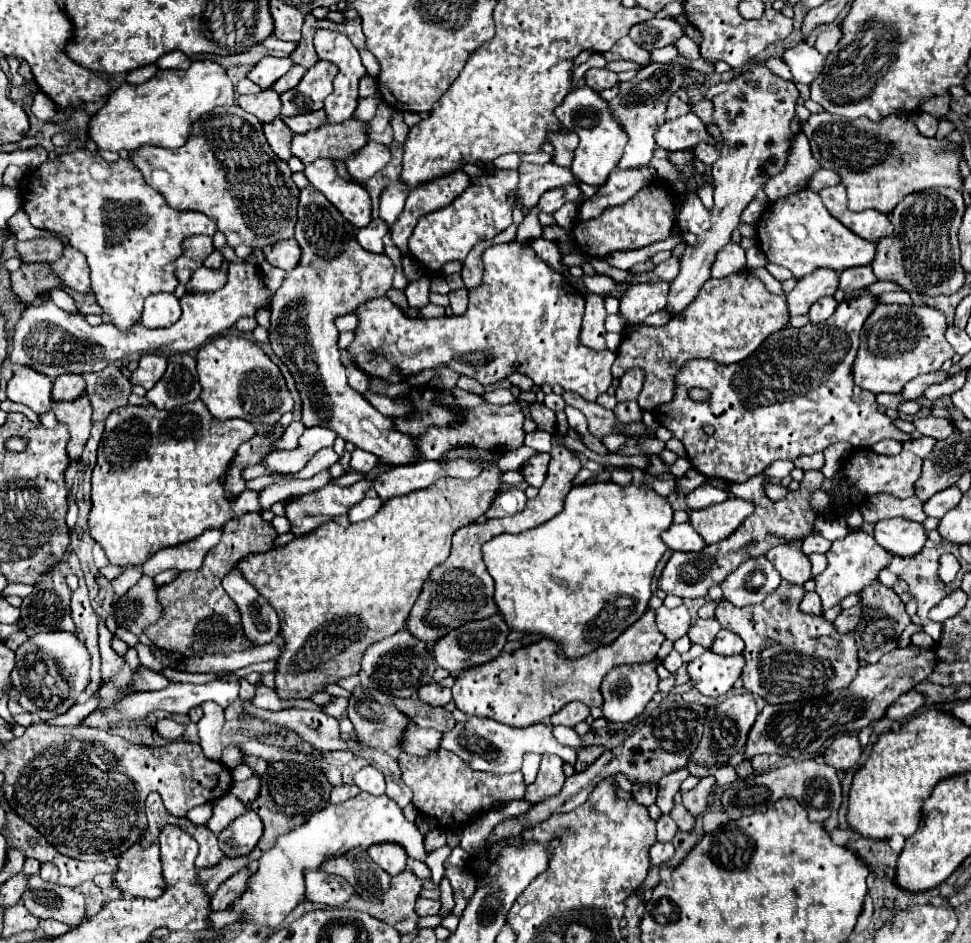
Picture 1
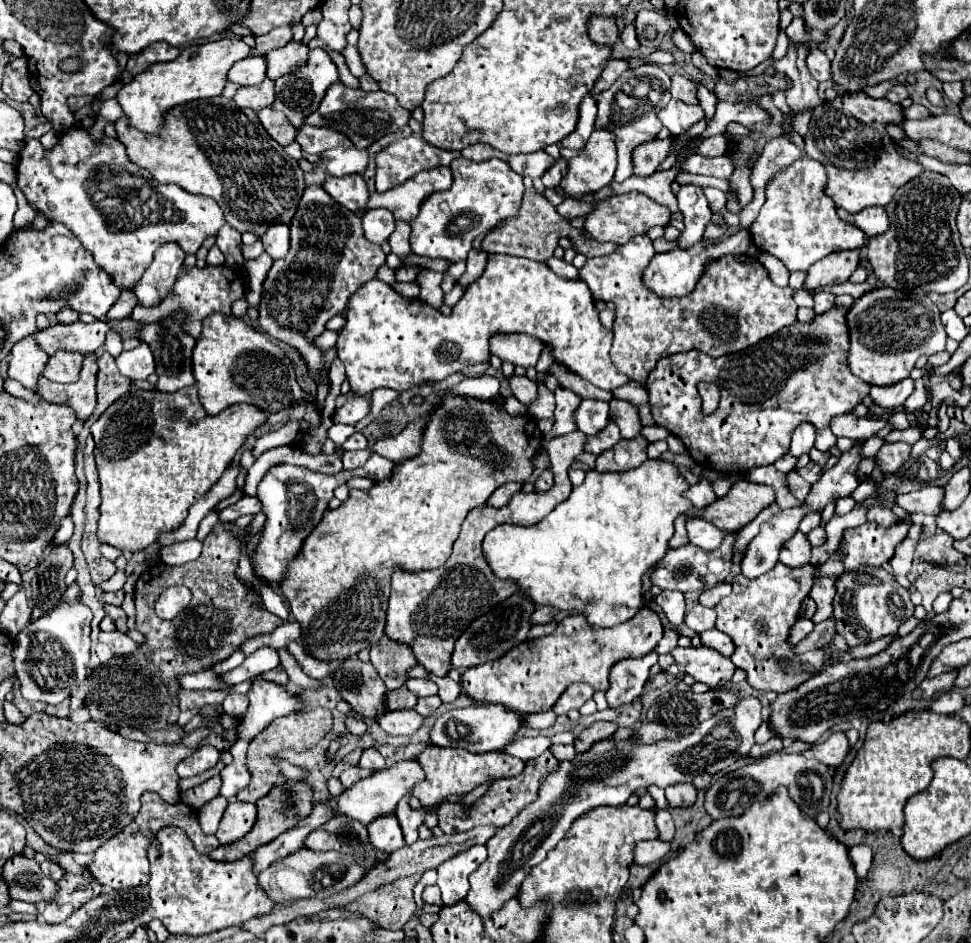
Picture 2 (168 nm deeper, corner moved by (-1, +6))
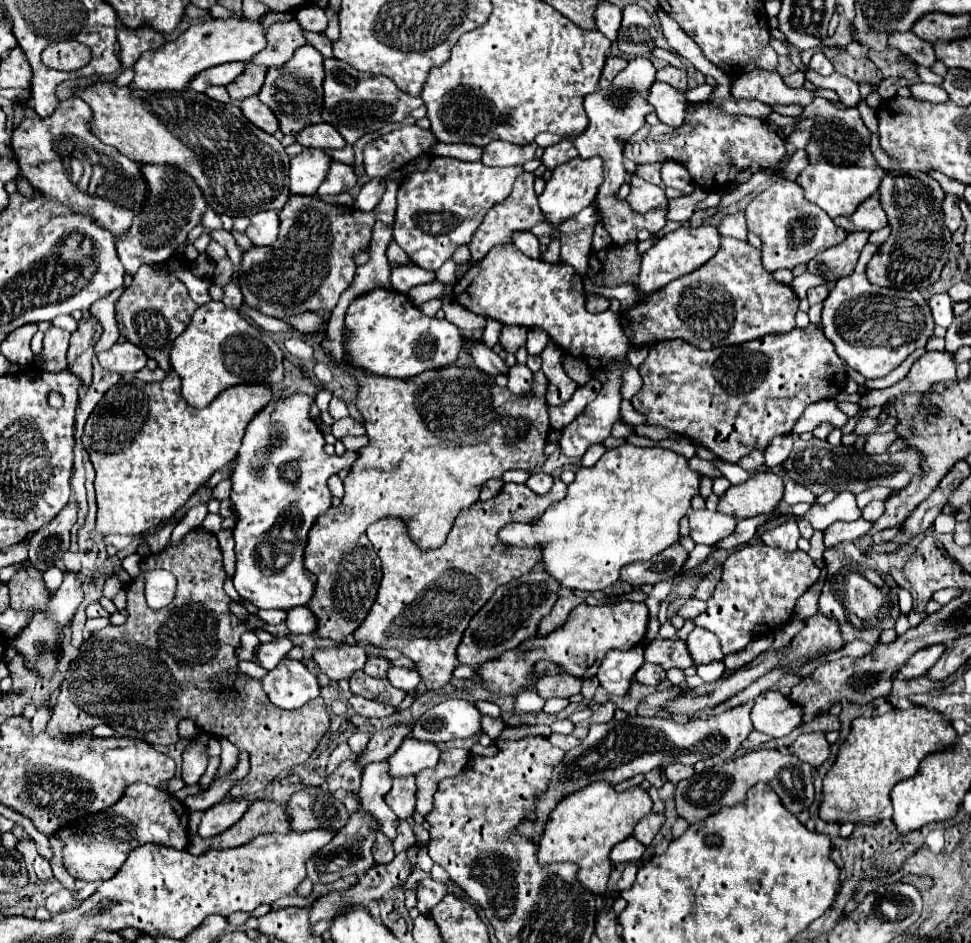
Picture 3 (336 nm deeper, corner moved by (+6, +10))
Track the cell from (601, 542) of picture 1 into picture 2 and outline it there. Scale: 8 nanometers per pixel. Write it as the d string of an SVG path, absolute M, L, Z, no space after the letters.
M648 459L646 463L642 463L640 467L636 469L630 469L630 471L624 471L624 473L598 473L598 471L588 471L586 473L586 479L582 485L574 487L570 497L562 503L556 505L556 509L546 515L540 523L536 525L530 525L530 527L522 527L522 525L498 525L494 527L492 531L486 533L484 537L484 557L492 569L492 573L498 577L498 579L504 579L504 581L514 581L520 591L524 593L524 597L534 603L536 607L542 607L542 605L550 605L558 611L570 611L570 613L578 613L578 615L584 615L586 621L592 625L592 627L614 627L614 625L620 625L628 619L632 619L638 609L644 605L644 599L642 599L642 577L648 573L650 567L654 567L668 551L668 541L672 539L674 535L674 519L688 511L690 509L690 501L686 501L682 497L682 491L686 491L690 485L678 475L676 467L670 465L670 463L662 463L658 459Z

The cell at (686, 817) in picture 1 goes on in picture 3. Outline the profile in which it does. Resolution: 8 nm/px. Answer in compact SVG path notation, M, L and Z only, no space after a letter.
M671 763L671 765L665 769L665 773L667 773L667 779L669 779L671 783L679 783L681 779L693 777L695 769L693 769L691 765L683 765L683 763Z

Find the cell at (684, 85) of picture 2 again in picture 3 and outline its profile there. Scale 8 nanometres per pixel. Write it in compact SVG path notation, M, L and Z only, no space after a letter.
M667 65L657 71L657 79L673 85L679 91L687 91L687 73L683 69L677 69L673 65Z

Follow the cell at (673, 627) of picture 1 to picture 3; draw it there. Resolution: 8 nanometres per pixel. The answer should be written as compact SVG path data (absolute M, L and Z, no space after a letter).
M765 543L745 545L723 563L723 577L709 599L709 609L695 617L695 625L719 637L723 655L741 651L755 635L768 633L770 629L773 632L787 622L797 599L819 579L819 575L821 569L805 551L787 553Z

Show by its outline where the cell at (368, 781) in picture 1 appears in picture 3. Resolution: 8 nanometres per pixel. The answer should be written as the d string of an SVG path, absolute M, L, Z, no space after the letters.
M353 733L347 743L349 743L353 753L363 753L367 743L369 743L369 733Z

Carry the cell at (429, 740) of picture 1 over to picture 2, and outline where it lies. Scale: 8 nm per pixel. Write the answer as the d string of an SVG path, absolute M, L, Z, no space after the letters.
M414 709L390 711L386 713L386 717L378 719L378 725L388 735L414 735L422 727L422 723L424 723L424 717Z

